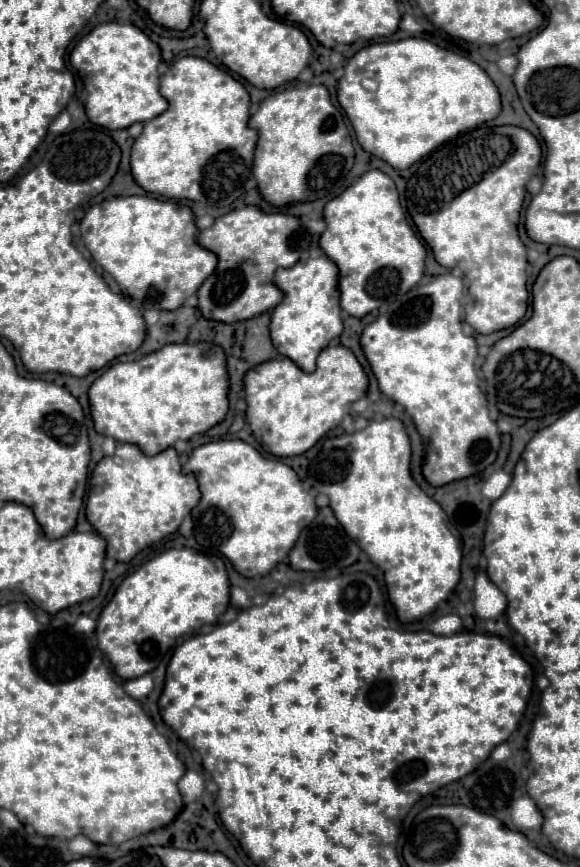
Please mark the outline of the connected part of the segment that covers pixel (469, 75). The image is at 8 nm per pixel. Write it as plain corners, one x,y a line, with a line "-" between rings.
426,39
373,42
358,51
344,71
344,77
338,81
338,103
346,111
358,143
364,151
384,159
397,170
408,169
459,134
492,121
502,109
498,87
480,65

